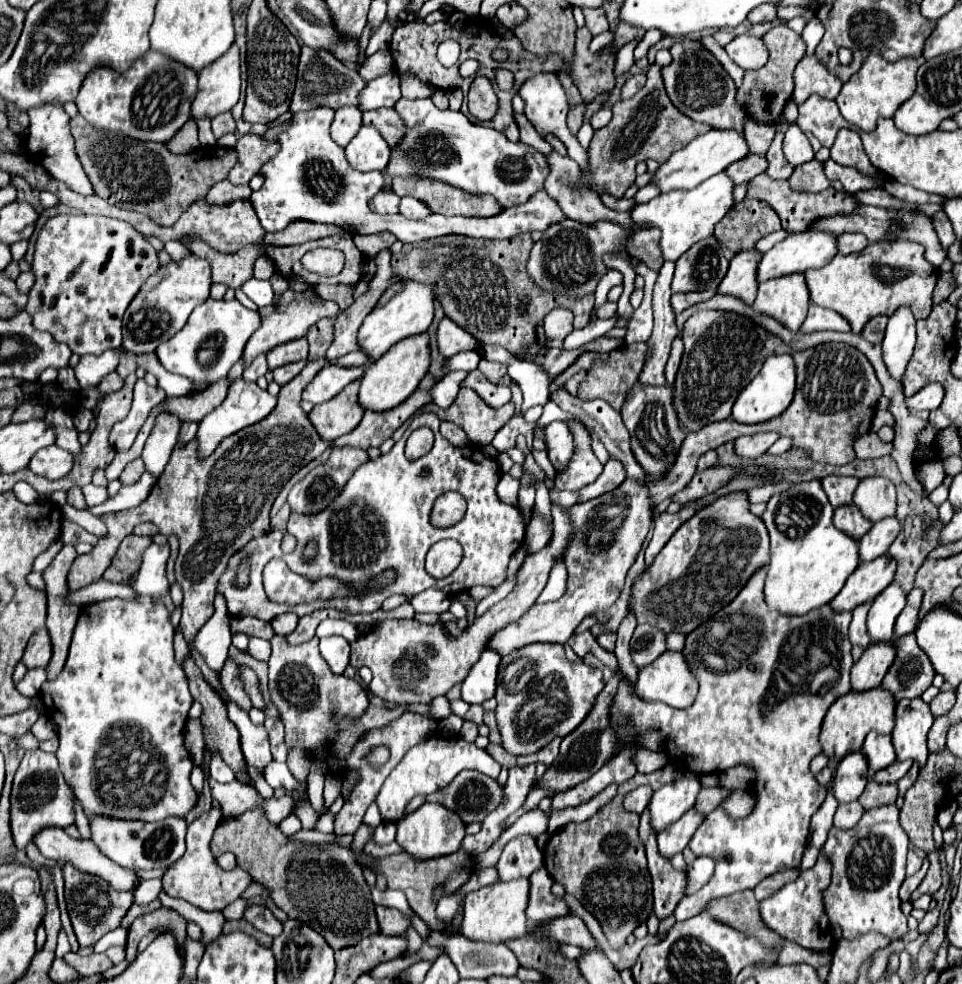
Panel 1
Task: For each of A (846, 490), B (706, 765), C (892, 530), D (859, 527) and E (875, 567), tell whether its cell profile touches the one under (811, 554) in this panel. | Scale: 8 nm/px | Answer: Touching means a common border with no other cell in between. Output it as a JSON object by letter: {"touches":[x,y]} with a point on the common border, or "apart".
{"A":{"touches":[826,494]},"B":{"touches":[808,611]},"C":{"touches":[857,552]},"D":{"touches":[840,529]},"E":{"touches":[844,583]}}

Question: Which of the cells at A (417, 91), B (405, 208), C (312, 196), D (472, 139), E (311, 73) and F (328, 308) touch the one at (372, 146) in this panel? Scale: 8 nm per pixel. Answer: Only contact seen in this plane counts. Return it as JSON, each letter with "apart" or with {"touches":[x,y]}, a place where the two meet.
{"A":"apart","B":"apart","C":{"touches":[354,168]},"D":{"touches":[389,157]},"E":"apart","F":"apart"}

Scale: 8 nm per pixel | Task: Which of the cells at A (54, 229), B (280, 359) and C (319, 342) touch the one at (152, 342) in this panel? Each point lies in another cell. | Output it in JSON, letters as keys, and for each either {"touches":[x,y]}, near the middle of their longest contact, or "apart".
{"A":{"touches":[131,301]},"B":"apart","C":"apart"}

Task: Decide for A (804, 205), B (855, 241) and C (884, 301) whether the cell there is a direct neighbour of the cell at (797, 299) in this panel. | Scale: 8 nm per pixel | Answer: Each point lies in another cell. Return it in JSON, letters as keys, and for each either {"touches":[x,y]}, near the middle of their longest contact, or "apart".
{"A":"apart","B":"apart","C":{"touches":[807,287]}}

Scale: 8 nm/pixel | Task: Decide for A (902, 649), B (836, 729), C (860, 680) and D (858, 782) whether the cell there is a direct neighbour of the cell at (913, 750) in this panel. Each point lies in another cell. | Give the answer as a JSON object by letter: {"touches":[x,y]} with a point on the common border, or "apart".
{"A":{"touches":[908,698]},"B":{"touches":[893,718]},"C":"apart","D":"apart"}

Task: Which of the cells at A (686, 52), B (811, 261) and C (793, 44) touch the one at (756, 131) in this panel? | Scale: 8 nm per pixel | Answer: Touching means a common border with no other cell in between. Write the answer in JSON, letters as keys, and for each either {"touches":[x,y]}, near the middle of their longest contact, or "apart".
{"A":{"touches":[743,123]},"B":"apart","C":{"touches":[759,122]}}

